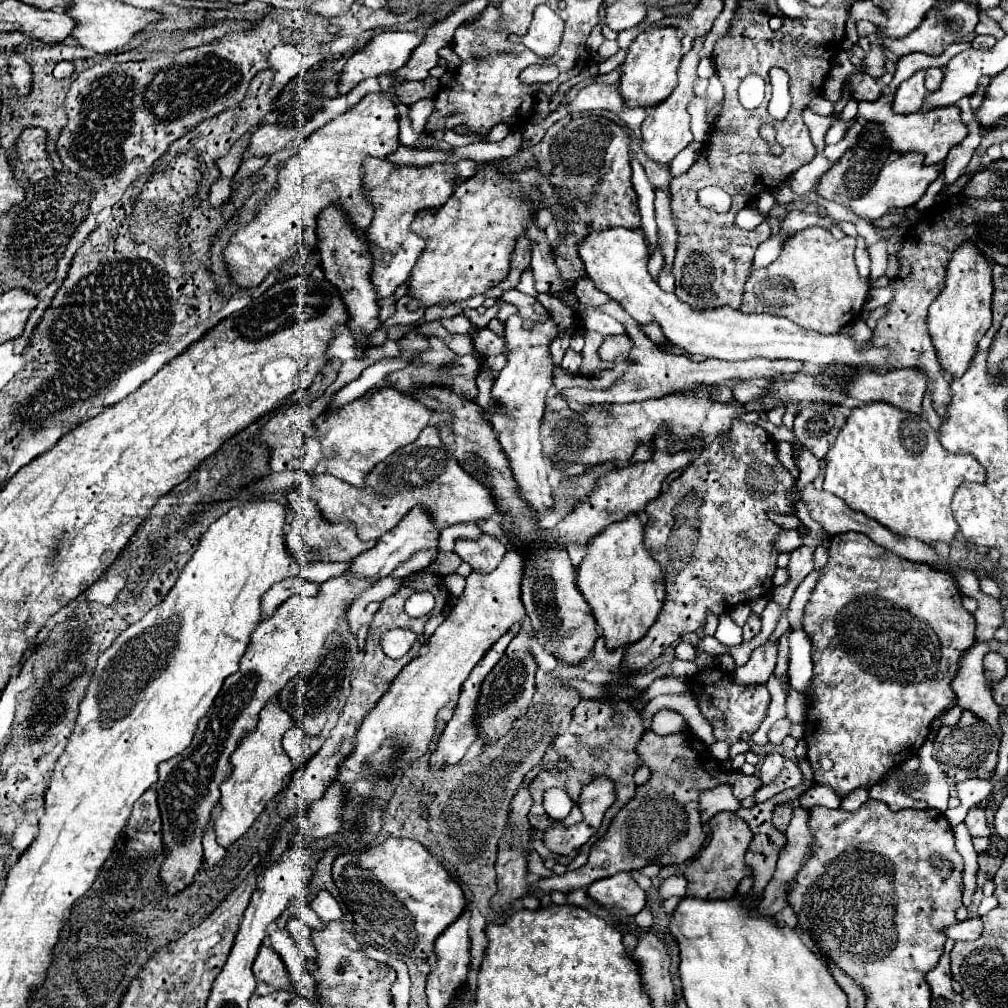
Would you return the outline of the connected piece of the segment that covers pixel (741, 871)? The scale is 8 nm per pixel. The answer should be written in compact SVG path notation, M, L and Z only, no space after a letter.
M734 812L716 814L710 820L710 828L712 828L710 846L706 846L684 872L684 876L688 880L688 896L710 898L710 900L712 898L730 898L736 892L740 880L744 876L752 874L752 870L744 862L744 852L752 840L752 832L750 832L748 824L744 820L740 820Z

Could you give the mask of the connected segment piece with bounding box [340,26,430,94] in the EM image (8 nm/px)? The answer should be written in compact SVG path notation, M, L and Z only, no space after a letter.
M418 26L416 30L412 32L396 32L396 30L384 30L380 34L376 34L362 50L354 52L346 64L344 64L344 70L342 70L342 76L340 76L340 94L348 94L360 80L364 78L370 78L370 76L378 76L378 74L386 74L386 72L394 72L398 70L400 66L406 64L406 60L410 58L412 50L426 38L426 32L428 32L430 26Z

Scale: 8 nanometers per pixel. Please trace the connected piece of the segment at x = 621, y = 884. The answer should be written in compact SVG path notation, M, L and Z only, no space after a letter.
M618 872L610 878L596 880L586 888L586 892L608 912L616 916L620 914L622 920L638 914L646 904L644 890L634 882L628 872Z

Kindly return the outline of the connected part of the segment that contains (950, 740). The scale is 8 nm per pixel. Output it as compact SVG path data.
M964 710L956 726L942 726L938 730L934 738L934 758L944 766L944 772L954 782L960 782L966 778L990 778L998 762L998 746L1000 746L1000 740L996 738L990 724L980 720L970 710Z

